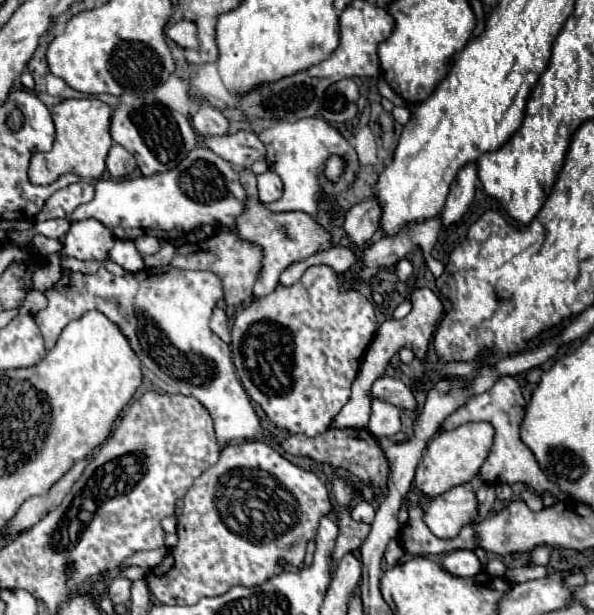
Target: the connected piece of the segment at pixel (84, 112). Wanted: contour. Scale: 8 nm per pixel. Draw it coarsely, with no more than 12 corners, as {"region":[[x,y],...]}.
{"region":[[94,97],[52,109],[54,147],[28,177],[96,181],[112,147],[112,107]]}

